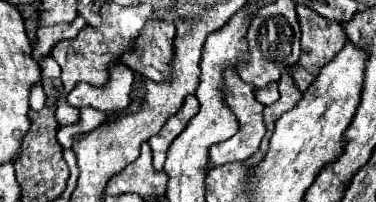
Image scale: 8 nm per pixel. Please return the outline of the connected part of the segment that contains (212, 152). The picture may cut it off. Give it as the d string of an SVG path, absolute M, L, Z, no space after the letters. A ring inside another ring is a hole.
M225 68L225 70L223 70L223 84L225 84L225 88L223 88L223 100L225 100L225 104L229 106L229 110L237 116L239 132L237 132L235 136L231 136L229 140L219 142L219 144L213 144L213 146L209 148L209 168L221 166L221 164L227 164L227 162L241 162L241 160L251 158L251 156L259 150L261 138L265 136L263 106L253 98L253 86L245 84L231 68Z

